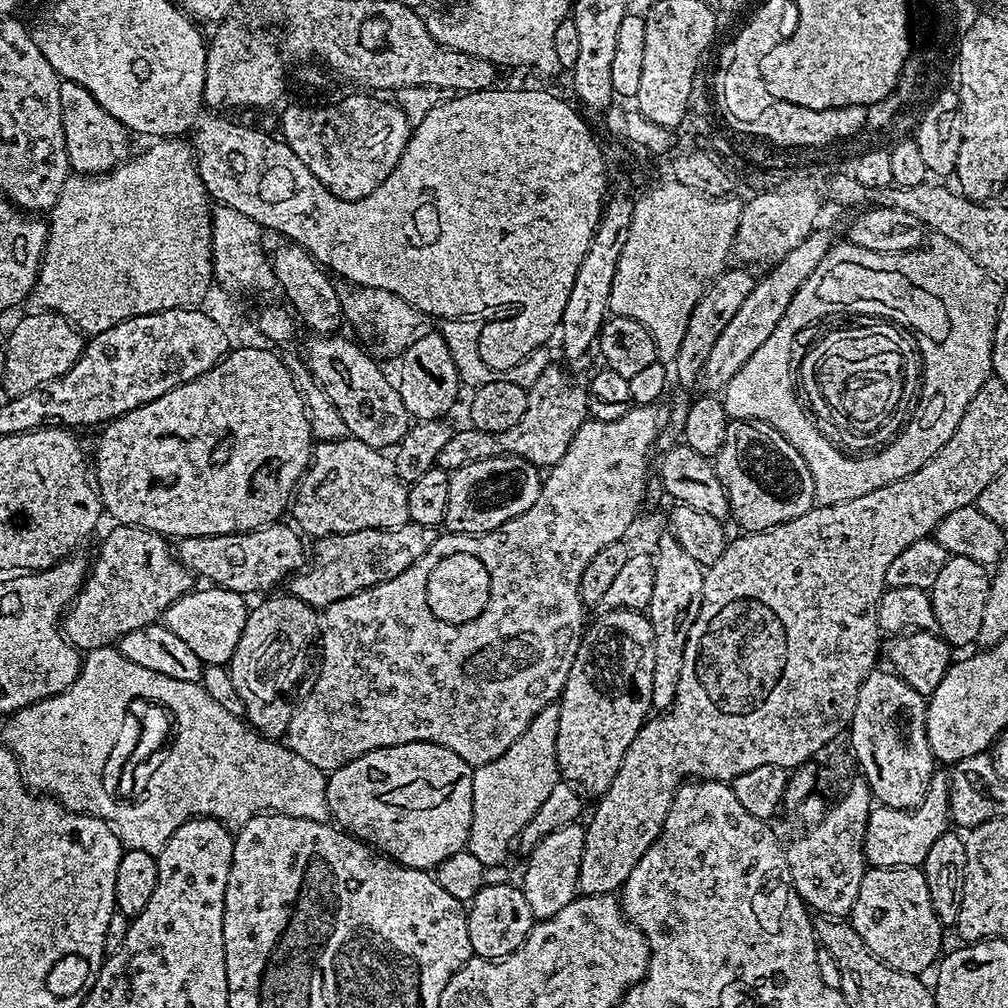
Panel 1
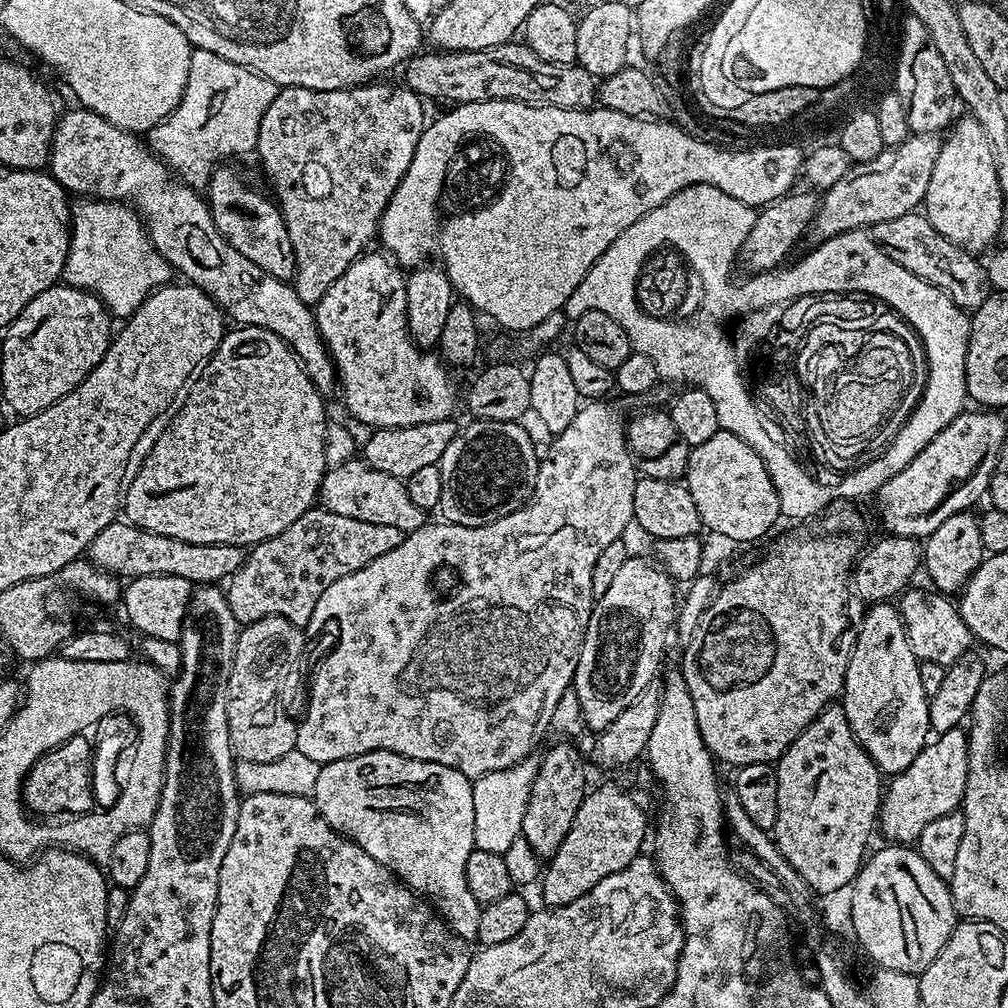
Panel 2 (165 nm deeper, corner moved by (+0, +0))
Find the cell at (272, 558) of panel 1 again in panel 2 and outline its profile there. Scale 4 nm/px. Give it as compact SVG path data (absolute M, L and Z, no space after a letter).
M114 522L106 526L106 530L98 530L98 534L88 544L87 559L103 572L110 572L120 578L138 576L173 576L186 578L194 586L216 586L227 581L244 565L245 549L239 544L195 544L182 542L178 538L170 538L162 534L154 534L142 530L127 522Z

